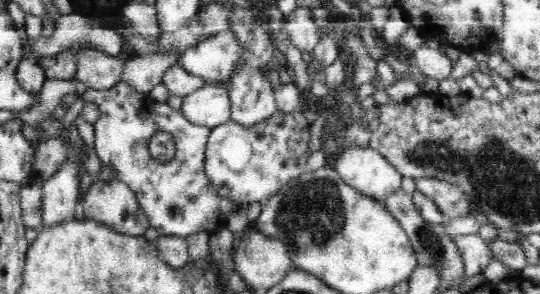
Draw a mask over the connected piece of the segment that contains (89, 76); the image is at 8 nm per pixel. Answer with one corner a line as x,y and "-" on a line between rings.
90,48
78,52
76,61
78,61
78,67
74,82
82,82
86,89
106,90
122,81
125,56
112,57

